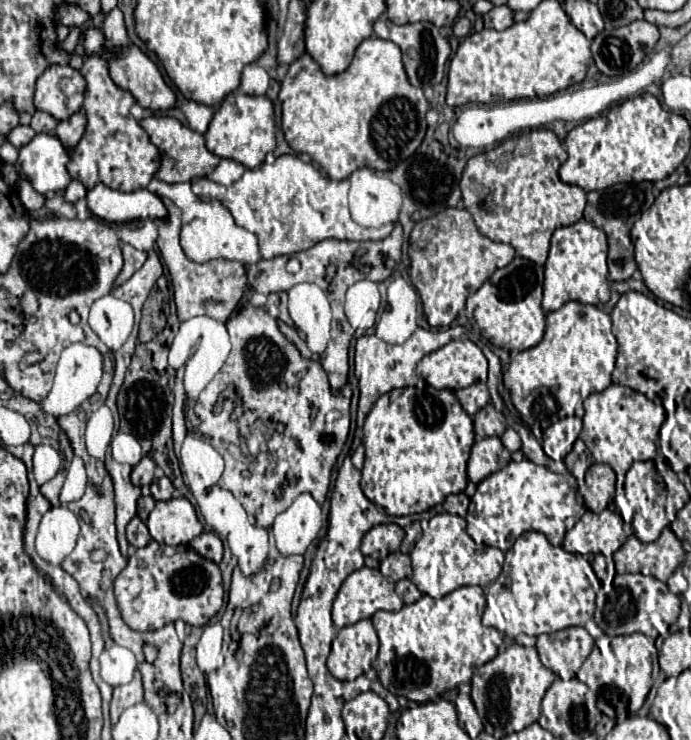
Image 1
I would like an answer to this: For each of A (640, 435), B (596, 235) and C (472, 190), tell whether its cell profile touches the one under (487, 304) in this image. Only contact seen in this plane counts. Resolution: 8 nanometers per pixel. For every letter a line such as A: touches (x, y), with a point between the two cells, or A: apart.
A: apart
B: touches (542, 291)
C: touches (529, 260)

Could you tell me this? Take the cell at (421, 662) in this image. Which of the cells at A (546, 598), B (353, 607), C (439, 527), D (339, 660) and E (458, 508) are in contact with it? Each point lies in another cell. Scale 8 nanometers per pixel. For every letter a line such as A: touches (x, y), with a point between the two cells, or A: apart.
A: touches (482, 614)
B: touches (388, 610)
C: touches (452, 590)
D: touches (378, 642)
E: apart

